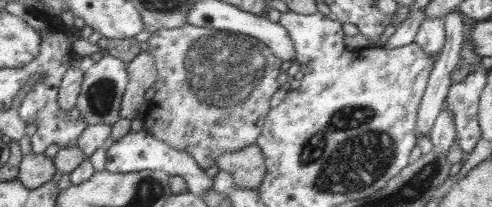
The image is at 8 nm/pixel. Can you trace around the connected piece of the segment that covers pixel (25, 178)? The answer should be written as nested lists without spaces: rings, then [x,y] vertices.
[[[29,153],[22,156],[18,182],[27,188],[35,188],[52,181],[56,173],[53,161],[43,153]]]

